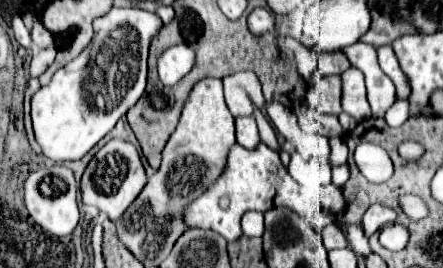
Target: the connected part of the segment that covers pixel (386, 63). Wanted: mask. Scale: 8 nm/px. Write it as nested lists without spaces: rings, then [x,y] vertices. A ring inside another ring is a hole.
[[[380,46],[378,48],[378,64],[380,64],[382,72],[394,82],[396,96],[398,98],[408,98],[408,92],[410,92],[408,76],[402,74],[402,68],[400,68],[400,64],[396,60],[396,54],[392,52],[390,46]]]

